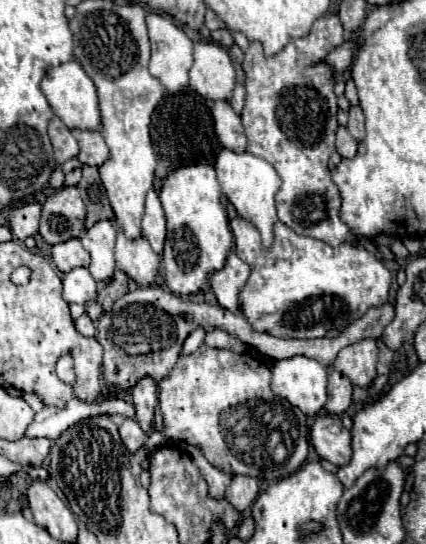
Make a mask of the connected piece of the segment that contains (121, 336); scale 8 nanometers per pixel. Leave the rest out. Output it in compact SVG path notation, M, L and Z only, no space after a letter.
M160 285L138 287L128 291L120 297L114 307L98 319L98 341L104 347L104 363L102 363L102 377L108 387L112 389L132 389L140 379L152 377L160 383L170 369L174 367L178 355L182 353L182 345L190 331L202 327L204 331L226 331L228 335L240 339L242 343L258 349L262 355L270 359L288 359L294 355L304 355L308 359L316 359L322 365L332 365L334 357L340 349L358 343L362 339L376 339L384 333L384 327L394 319L394 305L386 303L382 307L370 309L362 319L348 325L338 337L334 339L278 339L274 335L266 335L264 331L254 331L244 315L234 315L224 307L212 307L206 303L194 303L182 299Z

